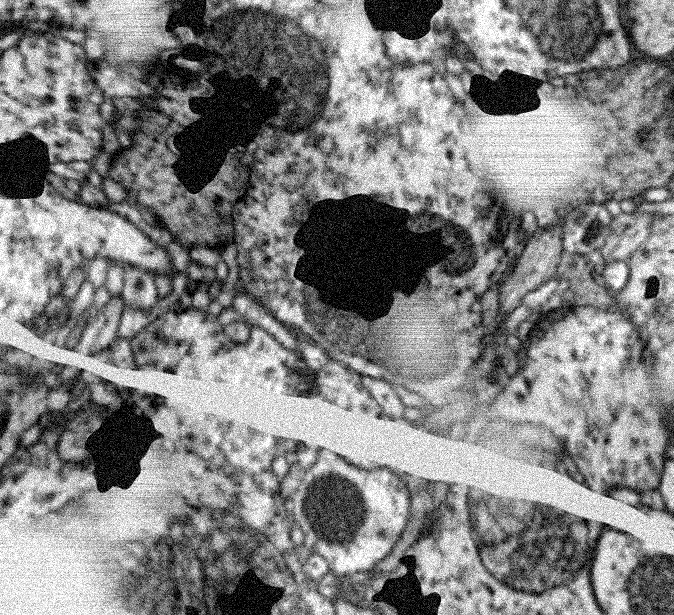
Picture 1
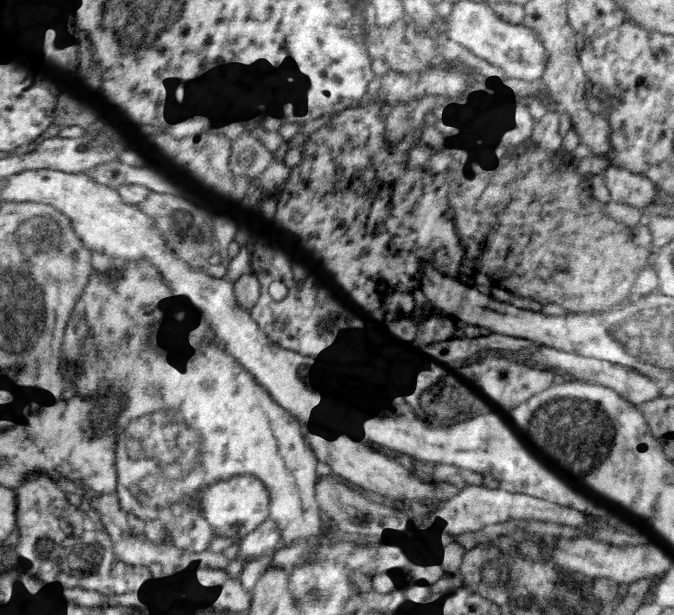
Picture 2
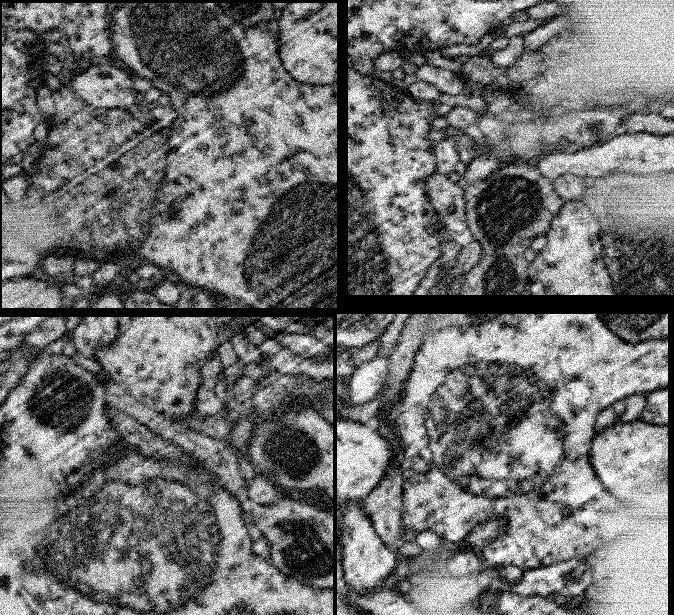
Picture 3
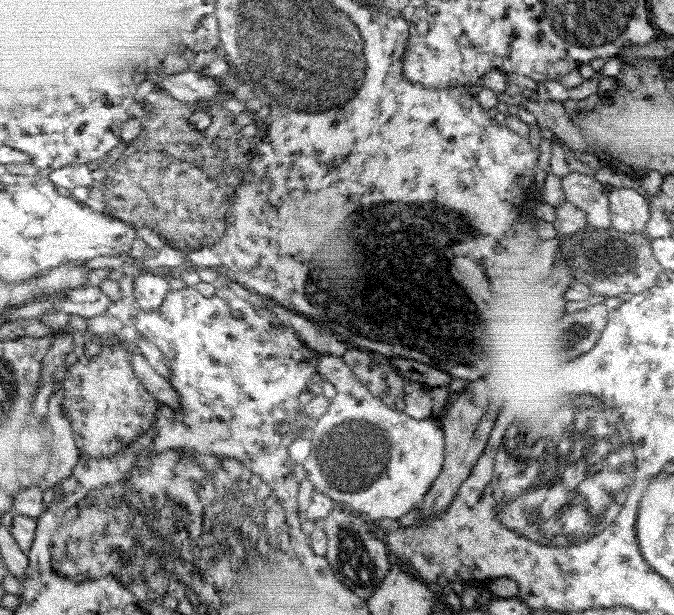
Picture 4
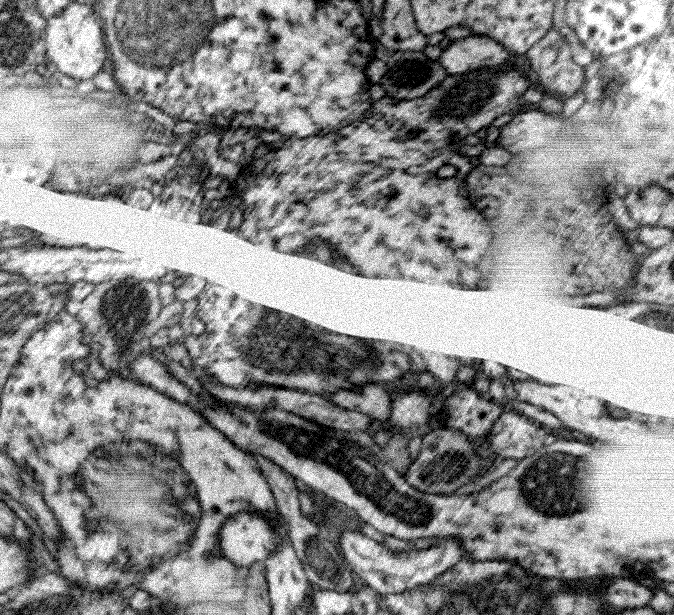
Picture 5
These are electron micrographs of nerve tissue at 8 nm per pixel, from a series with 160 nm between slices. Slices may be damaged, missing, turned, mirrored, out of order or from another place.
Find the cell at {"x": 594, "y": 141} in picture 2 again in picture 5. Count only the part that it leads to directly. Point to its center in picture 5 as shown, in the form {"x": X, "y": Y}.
{"x": 549, "y": 55}

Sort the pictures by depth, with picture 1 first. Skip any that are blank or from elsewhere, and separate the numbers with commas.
1, 4, 3, 5, 2

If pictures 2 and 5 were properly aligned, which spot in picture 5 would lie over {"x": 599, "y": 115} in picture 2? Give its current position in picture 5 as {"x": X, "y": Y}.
{"x": 612, "y": 122}

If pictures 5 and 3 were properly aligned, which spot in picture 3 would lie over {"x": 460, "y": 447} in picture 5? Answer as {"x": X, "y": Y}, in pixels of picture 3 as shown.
{"x": 173, "y": 356}

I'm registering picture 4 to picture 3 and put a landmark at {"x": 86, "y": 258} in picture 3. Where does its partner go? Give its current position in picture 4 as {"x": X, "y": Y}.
{"x": 150, "y": 245}

